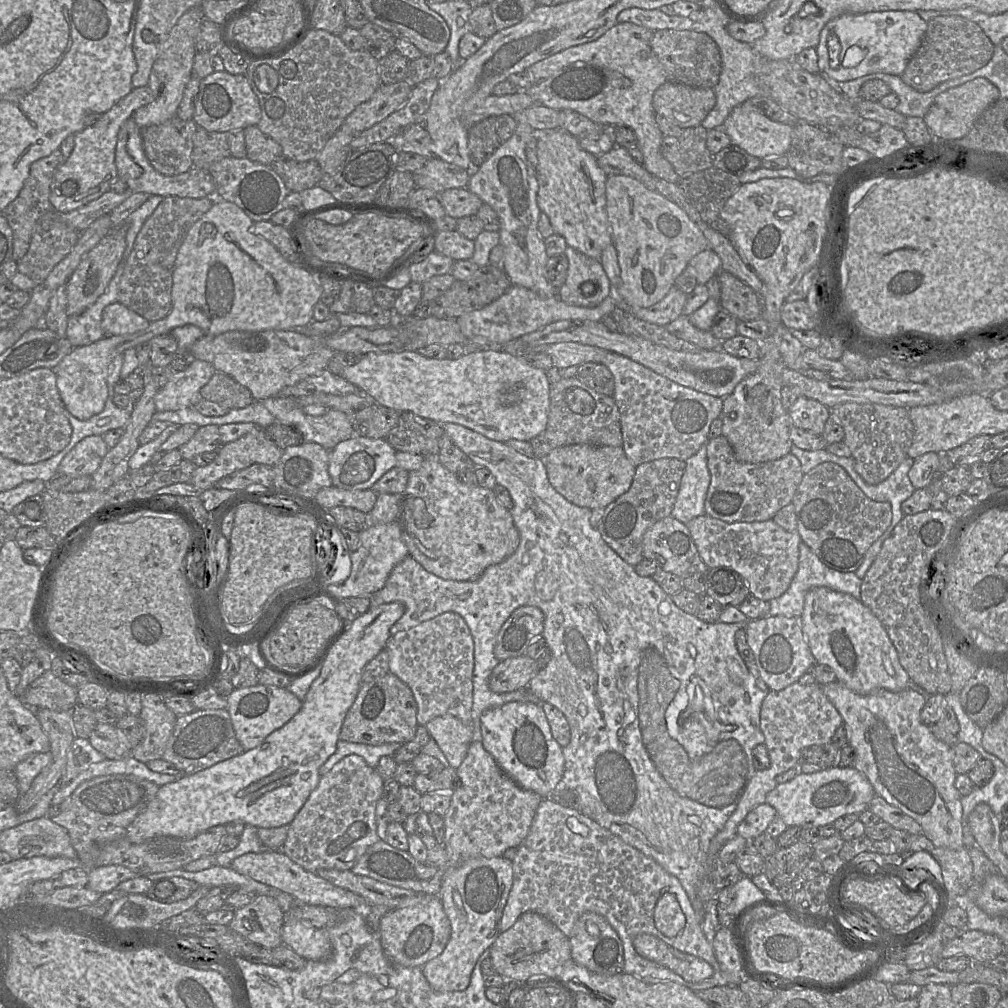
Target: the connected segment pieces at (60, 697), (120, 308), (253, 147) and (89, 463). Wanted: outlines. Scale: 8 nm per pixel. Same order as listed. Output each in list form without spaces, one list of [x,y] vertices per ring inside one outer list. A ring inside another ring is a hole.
[[[51,670],[35,679],[20,697],[32,709],[72,711],[78,703],[77,688],[62,681]]]
[[[123,304],[108,305],[102,314],[101,327],[105,336],[133,334],[144,330],[150,322]]]
[[[257,126],[246,127],[244,134],[248,159],[270,165],[276,158],[283,156],[281,145],[264,134]]]
[[[103,436],[82,439],[62,460],[57,475],[69,477],[92,476],[109,451]]]

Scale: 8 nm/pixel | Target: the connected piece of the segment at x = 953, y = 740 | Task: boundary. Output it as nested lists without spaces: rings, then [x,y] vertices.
[[[934,694],[926,697],[921,720],[937,739],[948,746],[955,747],[959,743],[959,723],[945,695]]]

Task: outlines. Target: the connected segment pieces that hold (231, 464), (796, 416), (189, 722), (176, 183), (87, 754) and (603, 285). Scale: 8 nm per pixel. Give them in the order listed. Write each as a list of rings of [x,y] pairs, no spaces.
[[[261,428],[254,429],[234,442],[222,445],[210,464],[195,467],[190,481],[197,491],[212,488],[220,479],[253,464],[276,465],[283,450]]]
[[[800,395],[789,409],[791,427],[821,436],[831,410],[817,400]]]
[[[226,708],[196,709],[192,713],[177,717],[162,759],[172,763],[181,775],[189,775],[244,751],[236,737],[230,714]]]
[[[133,118],[125,121],[120,128],[115,161],[119,178],[126,182],[132,192],[160,195],[163,198],[167,196],[205,198],[216,194],[216,184],[208,170],[201,170],[194,166],[189,171],[174,176],[166,176],[157,172],[145,154],[142,129]]]
[[[76,737],[67,753],[67,763],[62,783],[69,783],[93,763],[106,759],[105,755],[94,748],[89,739]]]
[[[570,246],[564,254],[568,258],[568,270],[566,280],[557,292],[560,300],[573,306],[596,307],[614,293],[600,260]]]

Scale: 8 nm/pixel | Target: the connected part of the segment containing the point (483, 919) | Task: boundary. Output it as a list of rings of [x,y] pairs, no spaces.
[[[502,856],[471,858],[446,871],[439,896],[451,924],[451,936],[444,951],[422,967],[435,991],[463,991],[468,987],[478,958],[501,933],[501,918],[512,885],[513,863]]]

